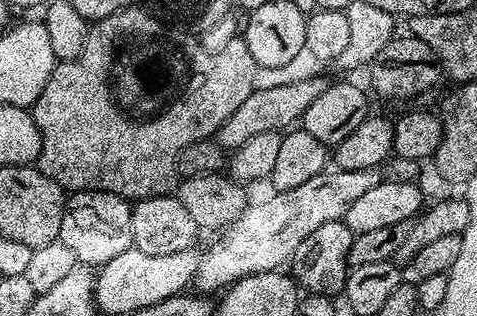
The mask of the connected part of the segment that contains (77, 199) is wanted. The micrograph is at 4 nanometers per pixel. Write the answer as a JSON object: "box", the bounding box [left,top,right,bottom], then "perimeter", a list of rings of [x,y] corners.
{"box":[59,192,133,266],"perimeter":[[[72,192],[63,211],[59,241],[65,247],[69,247],[69,251],[73,251],[76,262],[106,266],[110,258],[133,247],[131,207],[132,202],[112,193]]]}

